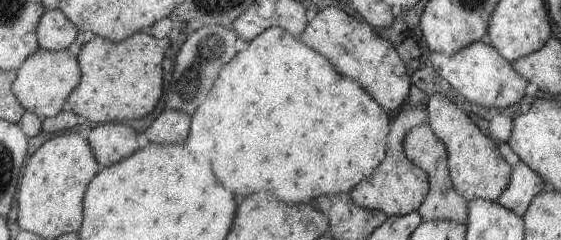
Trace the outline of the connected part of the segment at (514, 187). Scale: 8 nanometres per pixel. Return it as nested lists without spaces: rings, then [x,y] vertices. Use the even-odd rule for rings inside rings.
[[[522,160],[512,168],[508,185],[496,202],[522,217],[532,198],[543,191],[545,181]]]

